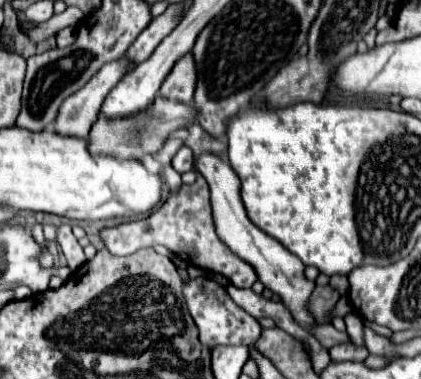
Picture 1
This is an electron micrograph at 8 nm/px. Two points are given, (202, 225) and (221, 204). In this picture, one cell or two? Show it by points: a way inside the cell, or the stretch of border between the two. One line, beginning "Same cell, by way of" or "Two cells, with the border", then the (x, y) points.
Two cells, with the border (198, 171), (208, 182), (213, 220), (218, 237), (240, 259), (245, 260), (246, 263), (249, 263), (254, 268), (258, 280)

